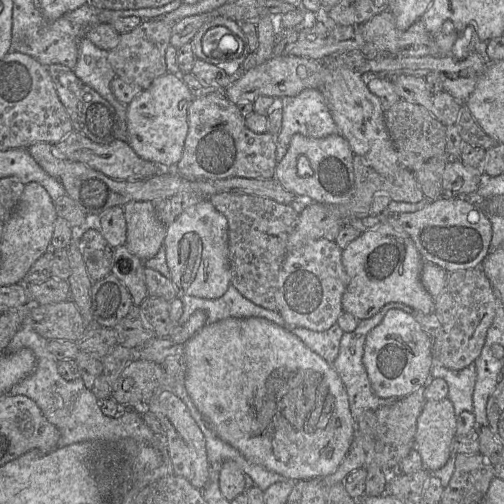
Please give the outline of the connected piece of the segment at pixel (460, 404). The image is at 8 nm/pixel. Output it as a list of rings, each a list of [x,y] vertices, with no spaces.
[[[433,363],[430,368],[431,378],[442,378],[448,385],[447,398],[451,401],[455,415],[473,411],[473,390],[476,380],[475,364],[462,370],[450,370]]]

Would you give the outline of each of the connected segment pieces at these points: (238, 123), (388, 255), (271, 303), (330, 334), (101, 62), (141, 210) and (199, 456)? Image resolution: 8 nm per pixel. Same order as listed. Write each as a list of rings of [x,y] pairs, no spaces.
[[[208,95],[202,98],[194,98],[188,110],[189,131],[182,158],[173,170],[189,180],[232,177],[274,178],[277,164],[275,137],[268,132],[260,134],[252,132],[246,127],[245,120],[246,118],[240,113],[238,105],[232,103],[226,96]]]
[[[382,223],[361,233],[342,251],[342,264],[348,275],[348,285],[342,296],[343,312],[352,314],[358,320],[368,319],[379,312],[384,305],[392,302],[403,303],[415,312],[430,314],[434,312],[435,299],[423,286],[420,274],[424,259],[413,240],[401,228]]]
[[[217,193],[210,196],[209,201],[228,221],[230,284],[256,305],[277,311],[277,278],[287,255],[287,240],[297,223],[299,208],[248,194]]]
[[[337,323],[321,332],[302,327],[287,327],[299,337],[312,351],[320,355],[329,364],[332,364],[339,353],[340,339],[343,331]]]
[[[87,38],[81,39],[78,43],[78,62],[74,73],[115,108],[119,118],[118,139],[128,143],[128,106],[118,101],[111,90],[110,84],[116,74],[108,61],[108,51],[98,48]]]
[[[131,201],[123,208],[127,223],[127,249],[143,262],[153,258],[166,236],[166,227],[157,216],[154,203]]]
[[[163,391],[154,396],[145,409],[152,412],[164,427],[172,474],[184,477],[193,487],[202,489],[208,481],[210,463],[204,435],[186,405],[171,391]]]

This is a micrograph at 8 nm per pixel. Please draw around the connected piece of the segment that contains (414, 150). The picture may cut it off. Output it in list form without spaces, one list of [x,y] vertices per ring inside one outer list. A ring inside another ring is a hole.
[[[400,99],[385,111],[385,121],[402,167],[415,171],[430,158],[446,153],[446,127],[423,106]]]

